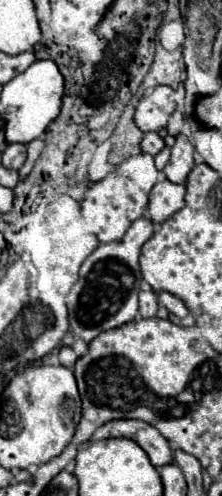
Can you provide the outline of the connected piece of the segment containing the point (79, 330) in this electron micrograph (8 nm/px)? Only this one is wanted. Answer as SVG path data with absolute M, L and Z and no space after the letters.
M138 218L132 222L124 238L114 242L102 242L84 260L80 268L80 278L66 296L70 330L82 340L90 342L100 332L122 326L138 316L138 290L140 290L140 250L154 232L154 224L148 218Z

